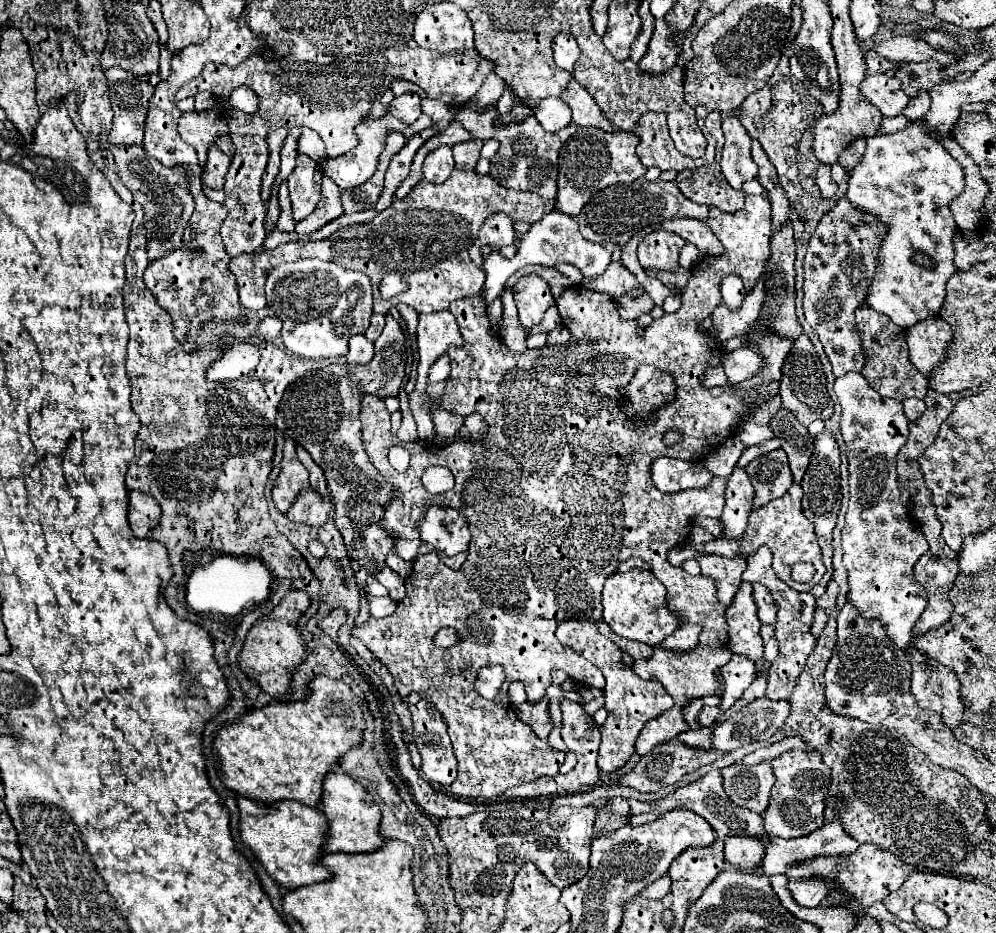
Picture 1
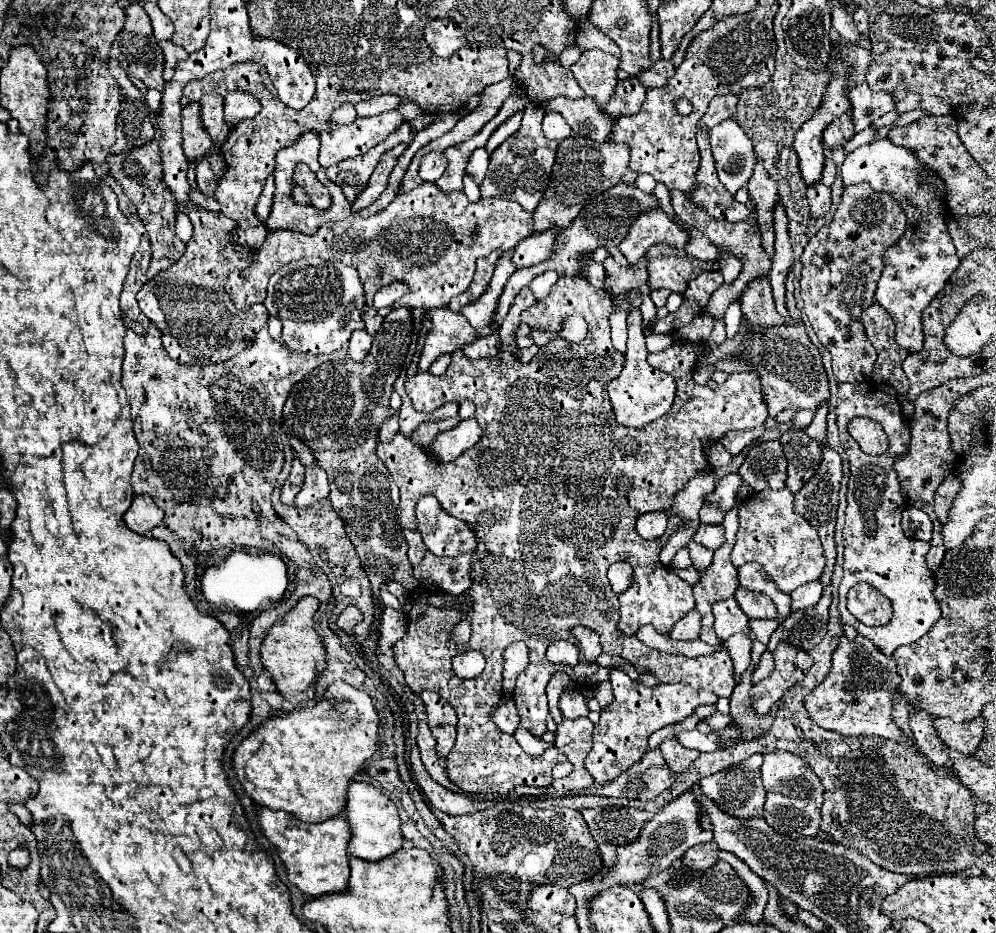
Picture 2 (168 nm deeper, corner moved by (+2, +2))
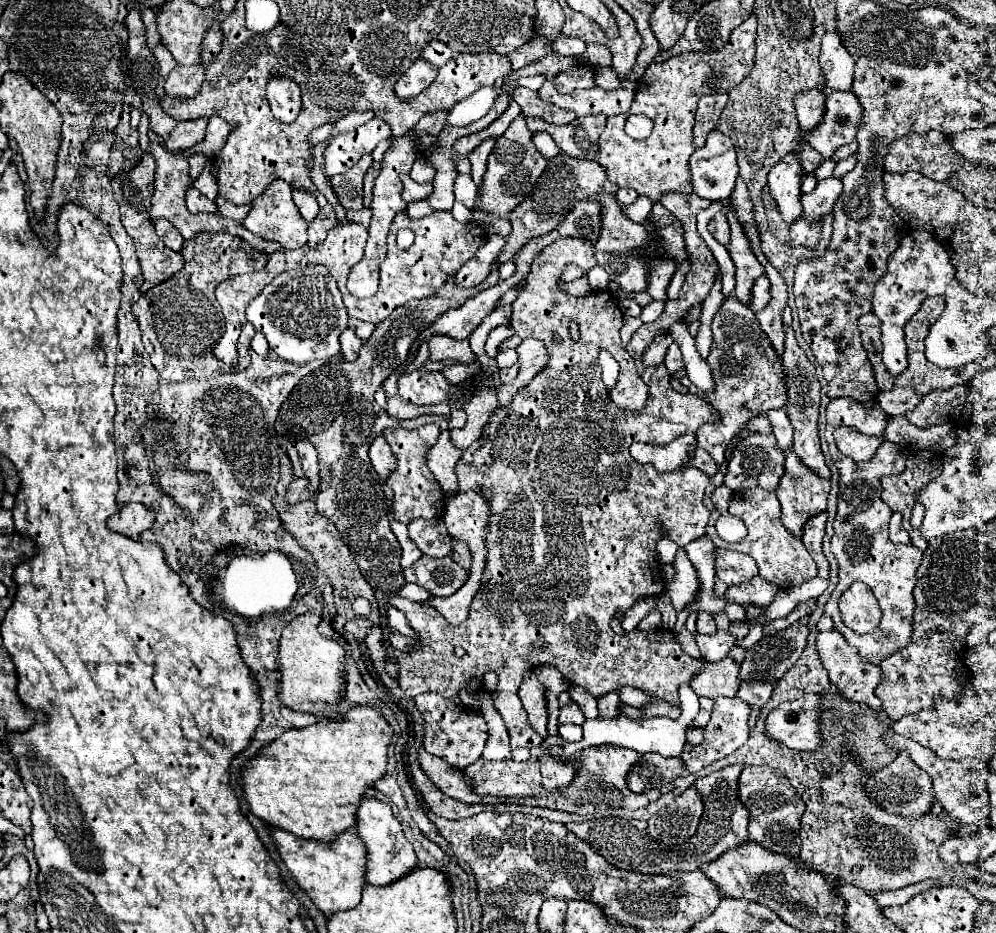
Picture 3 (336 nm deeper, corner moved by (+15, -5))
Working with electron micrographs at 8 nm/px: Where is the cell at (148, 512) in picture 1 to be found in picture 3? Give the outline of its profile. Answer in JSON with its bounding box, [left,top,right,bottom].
[107,503,155,539]

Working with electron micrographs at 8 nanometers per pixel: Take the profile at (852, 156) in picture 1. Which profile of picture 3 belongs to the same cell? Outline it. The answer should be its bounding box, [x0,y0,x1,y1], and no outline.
[795,91,825,131]

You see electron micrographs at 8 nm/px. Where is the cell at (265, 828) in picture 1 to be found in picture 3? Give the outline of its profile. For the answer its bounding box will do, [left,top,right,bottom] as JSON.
[271,827,365,915]

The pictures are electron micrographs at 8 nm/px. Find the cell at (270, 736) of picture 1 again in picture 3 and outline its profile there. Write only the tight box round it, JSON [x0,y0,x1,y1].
[239,705,393,841]

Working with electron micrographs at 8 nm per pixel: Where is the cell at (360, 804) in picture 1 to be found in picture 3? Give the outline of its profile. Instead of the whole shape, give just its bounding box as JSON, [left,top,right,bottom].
[355,797,417,885]

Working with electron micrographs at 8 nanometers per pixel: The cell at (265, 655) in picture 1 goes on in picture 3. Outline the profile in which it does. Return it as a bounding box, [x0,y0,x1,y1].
[277,611,345,717]

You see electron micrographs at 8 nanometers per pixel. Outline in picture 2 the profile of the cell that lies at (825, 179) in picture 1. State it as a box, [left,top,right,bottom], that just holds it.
[806,182,830,218]

